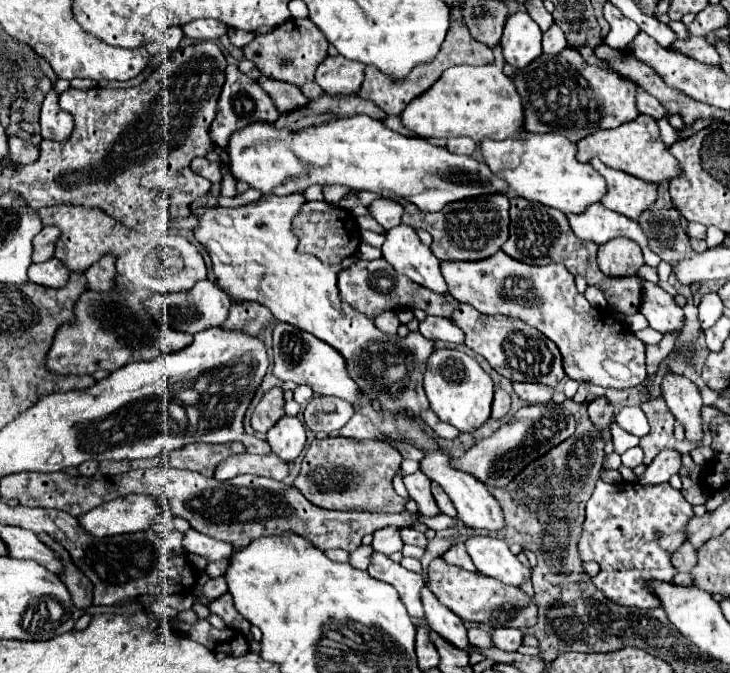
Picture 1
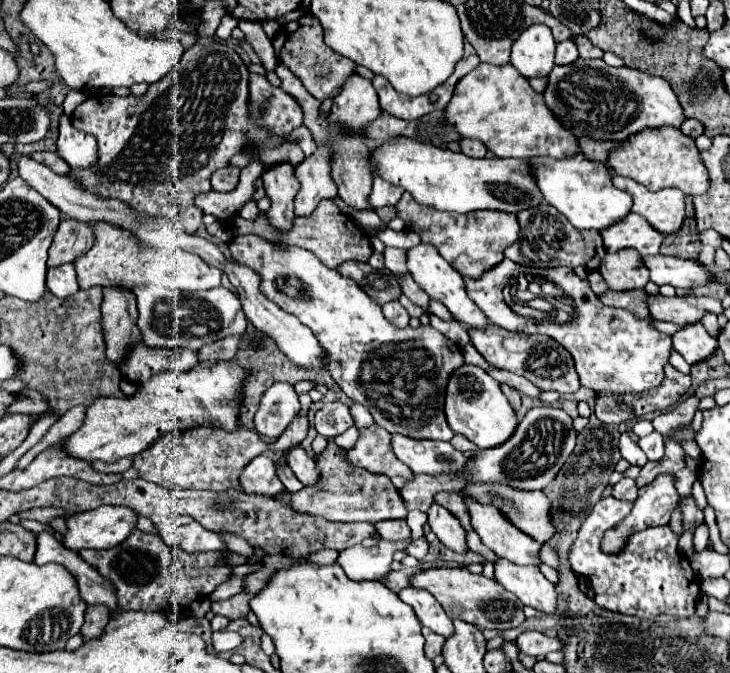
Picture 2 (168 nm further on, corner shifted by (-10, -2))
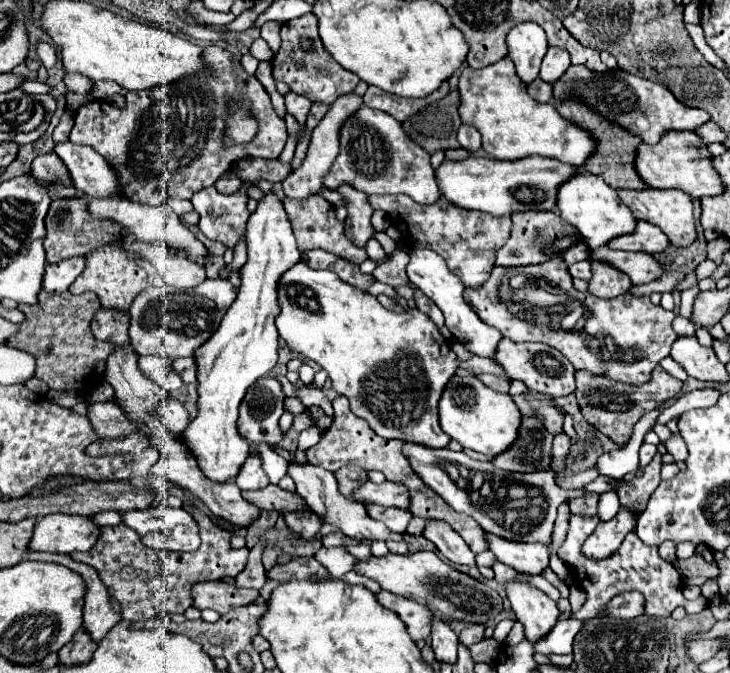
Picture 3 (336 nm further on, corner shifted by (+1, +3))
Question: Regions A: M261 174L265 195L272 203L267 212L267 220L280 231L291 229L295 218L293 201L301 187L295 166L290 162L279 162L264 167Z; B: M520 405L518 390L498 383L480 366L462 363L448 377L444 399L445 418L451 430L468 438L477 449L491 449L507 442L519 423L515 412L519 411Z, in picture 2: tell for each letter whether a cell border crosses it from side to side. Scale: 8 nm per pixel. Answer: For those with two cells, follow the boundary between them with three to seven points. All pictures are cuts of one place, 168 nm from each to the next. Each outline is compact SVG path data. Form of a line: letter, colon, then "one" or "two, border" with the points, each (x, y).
A: one
B: two, border (501, 383), (500, 389), (509, 405), (515, 411)

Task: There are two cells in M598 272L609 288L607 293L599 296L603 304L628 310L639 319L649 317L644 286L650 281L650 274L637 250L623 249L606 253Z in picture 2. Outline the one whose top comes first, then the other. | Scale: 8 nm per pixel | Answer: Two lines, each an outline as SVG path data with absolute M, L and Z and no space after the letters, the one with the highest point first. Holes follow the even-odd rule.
M635 249L606 253L598 267L610 290L626 291L644 289L650 281L649 269Z
M634 289L626 291L607 290L600 297L600 301L612 308L625 309L630 311L639 319L646 319L649 317L649 311L645 299L647 292L644 289Z

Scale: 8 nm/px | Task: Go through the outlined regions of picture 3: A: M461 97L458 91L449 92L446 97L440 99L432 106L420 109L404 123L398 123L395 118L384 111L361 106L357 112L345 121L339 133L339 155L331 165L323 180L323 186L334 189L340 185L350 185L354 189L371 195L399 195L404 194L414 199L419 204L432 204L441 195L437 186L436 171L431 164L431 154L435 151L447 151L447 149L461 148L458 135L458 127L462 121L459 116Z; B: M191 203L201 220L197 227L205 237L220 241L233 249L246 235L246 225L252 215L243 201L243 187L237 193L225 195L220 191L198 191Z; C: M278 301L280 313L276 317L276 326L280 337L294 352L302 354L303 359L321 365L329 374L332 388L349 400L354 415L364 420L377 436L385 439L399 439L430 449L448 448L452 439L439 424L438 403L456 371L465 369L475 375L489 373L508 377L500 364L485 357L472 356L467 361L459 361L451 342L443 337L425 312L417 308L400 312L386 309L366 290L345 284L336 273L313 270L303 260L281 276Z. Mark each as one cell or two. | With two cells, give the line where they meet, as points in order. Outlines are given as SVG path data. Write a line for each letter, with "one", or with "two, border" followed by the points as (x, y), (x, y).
A: two, border (402, 124), (402, 129), (430, 154)
B: one
C: one

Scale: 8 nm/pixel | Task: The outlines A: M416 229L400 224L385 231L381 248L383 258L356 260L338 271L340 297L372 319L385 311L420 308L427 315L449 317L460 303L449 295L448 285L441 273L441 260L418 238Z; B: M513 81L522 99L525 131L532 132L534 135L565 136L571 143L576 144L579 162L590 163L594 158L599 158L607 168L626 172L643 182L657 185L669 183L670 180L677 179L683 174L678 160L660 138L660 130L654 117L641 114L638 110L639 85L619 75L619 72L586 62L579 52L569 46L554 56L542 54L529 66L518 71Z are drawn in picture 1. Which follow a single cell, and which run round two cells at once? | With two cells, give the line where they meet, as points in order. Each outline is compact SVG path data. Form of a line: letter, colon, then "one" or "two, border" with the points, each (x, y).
A: two, border (383, 258), (397, 271), (406, 275), (415, 283), (429, 288), (438, 294), (448, 294)
B: two, border (640, 113), (631, 122), (595, 131), (580, 139), (576, 144)

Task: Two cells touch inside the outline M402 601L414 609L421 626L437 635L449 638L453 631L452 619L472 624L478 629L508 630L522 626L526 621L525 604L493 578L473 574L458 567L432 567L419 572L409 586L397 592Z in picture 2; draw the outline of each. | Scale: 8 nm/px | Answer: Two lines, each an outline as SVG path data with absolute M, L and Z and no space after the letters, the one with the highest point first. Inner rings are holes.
M428 565L427 569L412 578L410 585L432 594L449 618L472 624L481 631L485 629L508 630L520 627L526 621L525 604L522 604L522 601L512 592L504 589L504 586L500 585L496 579L482 574L473 574L460 567Z
M409 585L399 590L397 595L406 604L412 606L422 627L433 630L444 639L451 636L453 631L452 619L446 615L446 612L432 594Z

